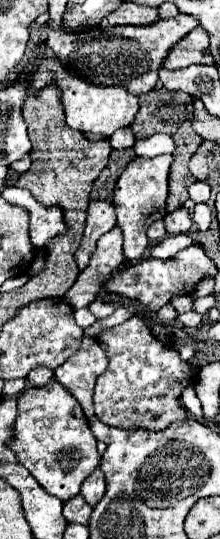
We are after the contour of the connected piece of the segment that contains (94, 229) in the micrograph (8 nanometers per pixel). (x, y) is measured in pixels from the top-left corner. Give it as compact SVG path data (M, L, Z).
M90 202L88 206L88 218L86 218L86 230L82 236L82 244L76 252L76 264L83 271L96 248L96 242L102 234L112 230L116 226L116 214L112 204L108 202Z

